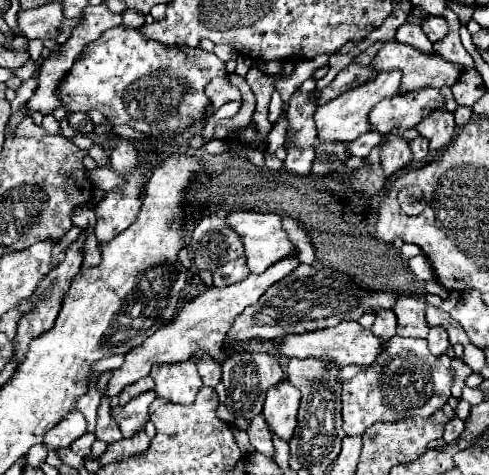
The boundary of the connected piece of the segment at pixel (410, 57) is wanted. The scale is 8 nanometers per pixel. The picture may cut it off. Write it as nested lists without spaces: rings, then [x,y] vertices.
[[[387,42],[379,54],[375,56],[375,60],[371,62],[371,66],[375,66],[375,74],[379,70],[391,70],[391,68],[399,68],[403,70],[403,94],[405,92],[415,92],[427,86],[435,86],[435,88],[443,88],[443,86],[453,86],[455,82],[459,82],[459,76],[467,70],[461,64],[449,62],[445,58],[441,58],[435,52],[421,52],[415,46],[409,44],[401,44],[401,42]]]

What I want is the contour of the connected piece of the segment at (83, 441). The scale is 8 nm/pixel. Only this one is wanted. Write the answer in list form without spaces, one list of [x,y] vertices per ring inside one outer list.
[[[85,432],[83,436],[79,436],[73,444],[71,444],[71,450],[75,452],[75,454],[79,454],[81,458],[85,458],[85,456],[89,456],[91,454],[91,444],[95,442],[95,434],[93,432]]]

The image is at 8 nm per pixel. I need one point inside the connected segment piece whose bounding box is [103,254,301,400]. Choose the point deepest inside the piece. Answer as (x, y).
(203, 323)

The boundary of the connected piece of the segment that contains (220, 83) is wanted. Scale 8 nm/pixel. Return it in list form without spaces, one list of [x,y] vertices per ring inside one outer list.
[[[213,78],[207,88],[205,88],[205,94],[209,96],[213,108],[221,108],[223,104],[231,102],[231,100],[241,100],[241,94],[235,86],[231,86],[227,82],[227,78]]]

